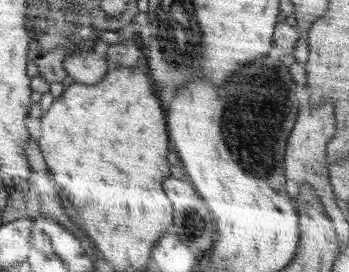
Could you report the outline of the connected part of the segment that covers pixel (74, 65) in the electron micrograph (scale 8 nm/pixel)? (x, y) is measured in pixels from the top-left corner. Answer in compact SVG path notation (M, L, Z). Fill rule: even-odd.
M94 50L74 53L65 58L65 71L78 84L95 85L110 70L109 61L99 56Z

